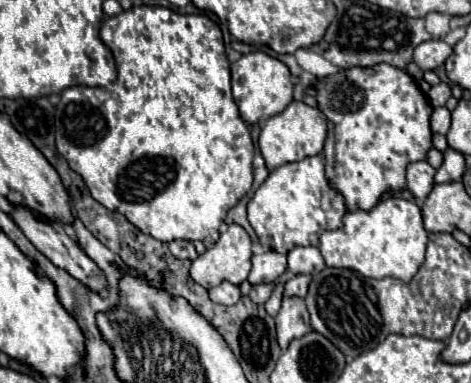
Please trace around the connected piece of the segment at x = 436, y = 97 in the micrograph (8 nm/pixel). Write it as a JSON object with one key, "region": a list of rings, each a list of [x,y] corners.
{"region":[[[439,83],[439,85],[431,87],[427,95],[429,95],[429,101],[431,101],[433,107],[437,107],[437,105],[441,107],[441,105],[445,105],[445,101],[451,97],[451,89],[449,89],[447,83]]]}

